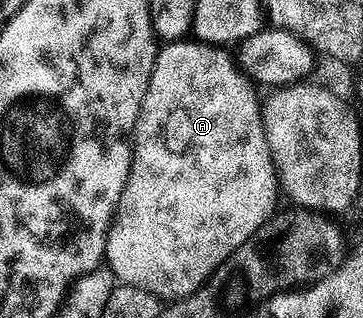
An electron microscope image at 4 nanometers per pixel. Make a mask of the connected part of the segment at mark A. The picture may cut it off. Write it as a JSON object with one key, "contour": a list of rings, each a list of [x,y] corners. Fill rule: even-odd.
{"contour":[[[171,40],[160,45],[155,55],[153,72],[149,76],[149,88],[145,88],[145,100],[141,100],[141,112],[135,121],[135,132],[131,136],[131,167],[119,206],[115,209],[115,217],[107,230],[105,262],[122,285],[145,288],[145,292],[153,292],[153,296],[160,300],[188,298],[194,290],[206,286],[215,269],[271,219],[277,210],[275,201],[281,198],[279,178],[275,174],[275,165],[263,132],[260,95],[255,95],[256,87],[251,79],[239,69],[232,57],[230,59],[227,56],[227,52],[226,49],[208,46],[198,40]]]}

